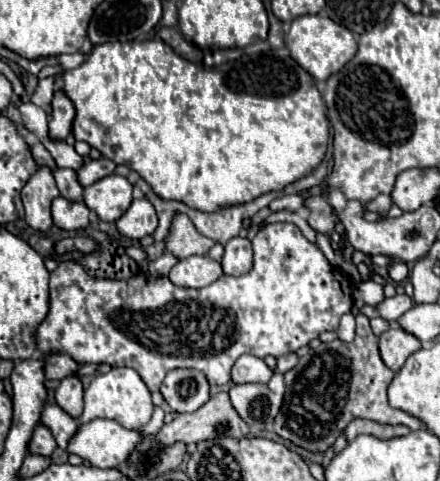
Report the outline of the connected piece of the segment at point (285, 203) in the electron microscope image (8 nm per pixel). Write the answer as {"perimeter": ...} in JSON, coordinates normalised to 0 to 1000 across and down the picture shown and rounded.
{"perimeter":[[[661,403],[661,407],[643,407],[643,412],[630,412],[611,424],[616,441],[634,441],[634,437],[661,437],[661,441],[675,441],[689,432],[689,403]]]}

